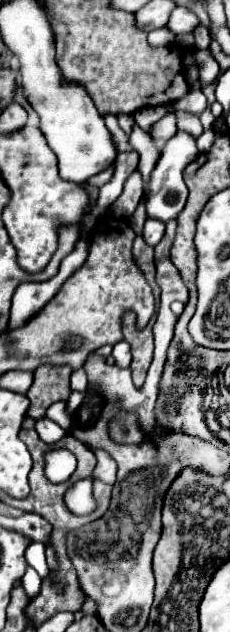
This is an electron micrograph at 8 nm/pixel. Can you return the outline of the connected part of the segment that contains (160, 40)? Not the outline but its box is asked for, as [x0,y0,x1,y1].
[149,25,175,45]

